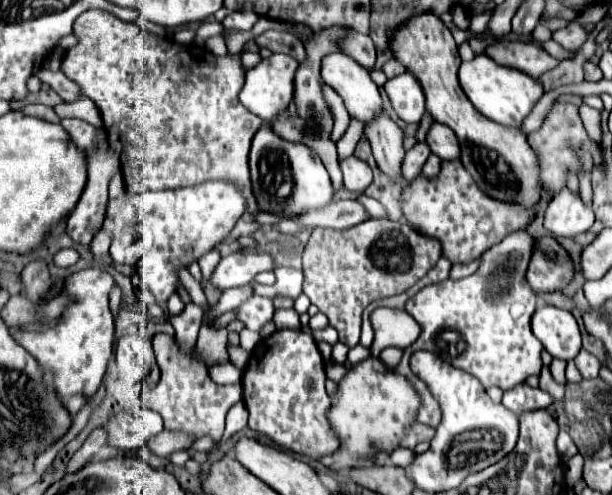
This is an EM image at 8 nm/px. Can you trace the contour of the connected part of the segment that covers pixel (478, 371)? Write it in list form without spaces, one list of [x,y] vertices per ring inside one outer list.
[[[524,230],[512,232],[500,244],[492,246],[490,250],[486,250],[482,254],[482,264],[472,276],[462,278],[462,280],[450,280],[448,278],[444,282],[426,286],[412,300],[408,300],[406,312],[420,324],[422,332],[420,332],[418,340],[404,350],[404,356],[402,356],[400,364],[394,368],[394,372],[408,378],[412,382],[412,388],[420,394],[420,406],[418,406],[416,416],[414,416],[416,422],[432,426],[432,428],[436,428],[438,422],[440,422],[440,408],[434,404],[434,398],[426,390],[424,382],[420,382],[410,372],[408,360],[410,360],[412,352],[416,352],[416,350],[440,348],[440,358],[444,362],[456,362],[458,368],[462,368],[468,374],[476,376],[482,382],[484,388],[498,386],[502,390],[510,390],[510,388],[518,386],[520,382],[524,382],[528,376],[538,376],[540,374],[540,370],[542,370],[540,354],[542,354],[544,346],[530,330],[530,318],[536,310],[536,296],[532,294],[532,290],[528,290],[528,284],[526,284],[526,268],[528,268],[528,262],[530,262],[532,240],[534,238],[528,236]]]

